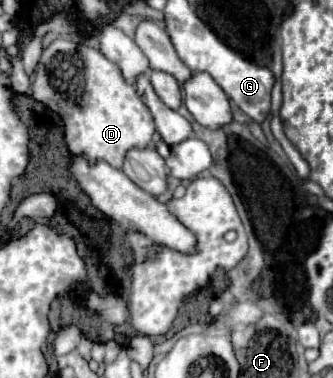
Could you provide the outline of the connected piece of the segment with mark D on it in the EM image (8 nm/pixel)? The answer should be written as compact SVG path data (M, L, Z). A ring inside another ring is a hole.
M56 39L42 51L32 83L32 97L62 117L68 151L84 155L88 163L106 161L120 169L126 151L150 147L156 131L150 111L146 111L136 87L122 79L120 69L98 49L74 41Z

